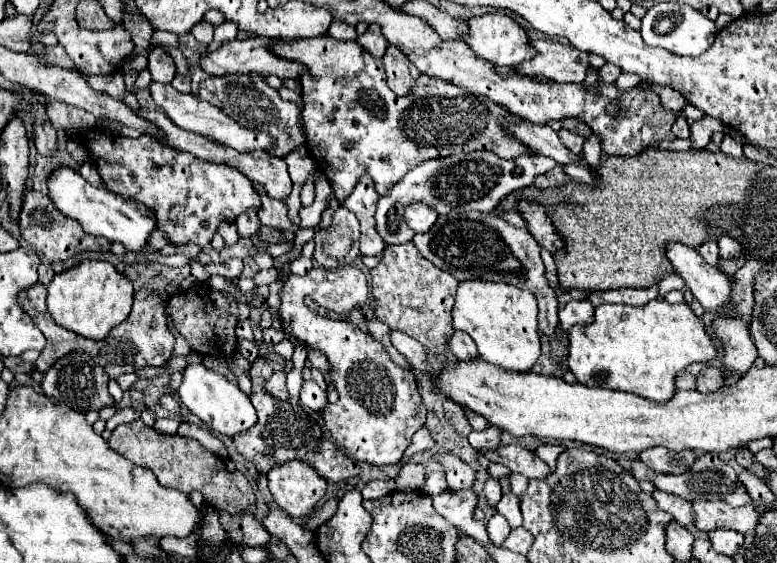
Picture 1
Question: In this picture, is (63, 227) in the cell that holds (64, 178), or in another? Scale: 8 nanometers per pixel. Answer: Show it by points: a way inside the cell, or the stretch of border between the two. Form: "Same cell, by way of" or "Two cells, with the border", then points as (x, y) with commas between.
Two cells, with the border (48, 194), (54, 203), (55, 209), (61, 210), (62, 214), (78, 221), (86, 231), (86, 234), (105, 238), (112, 243)

